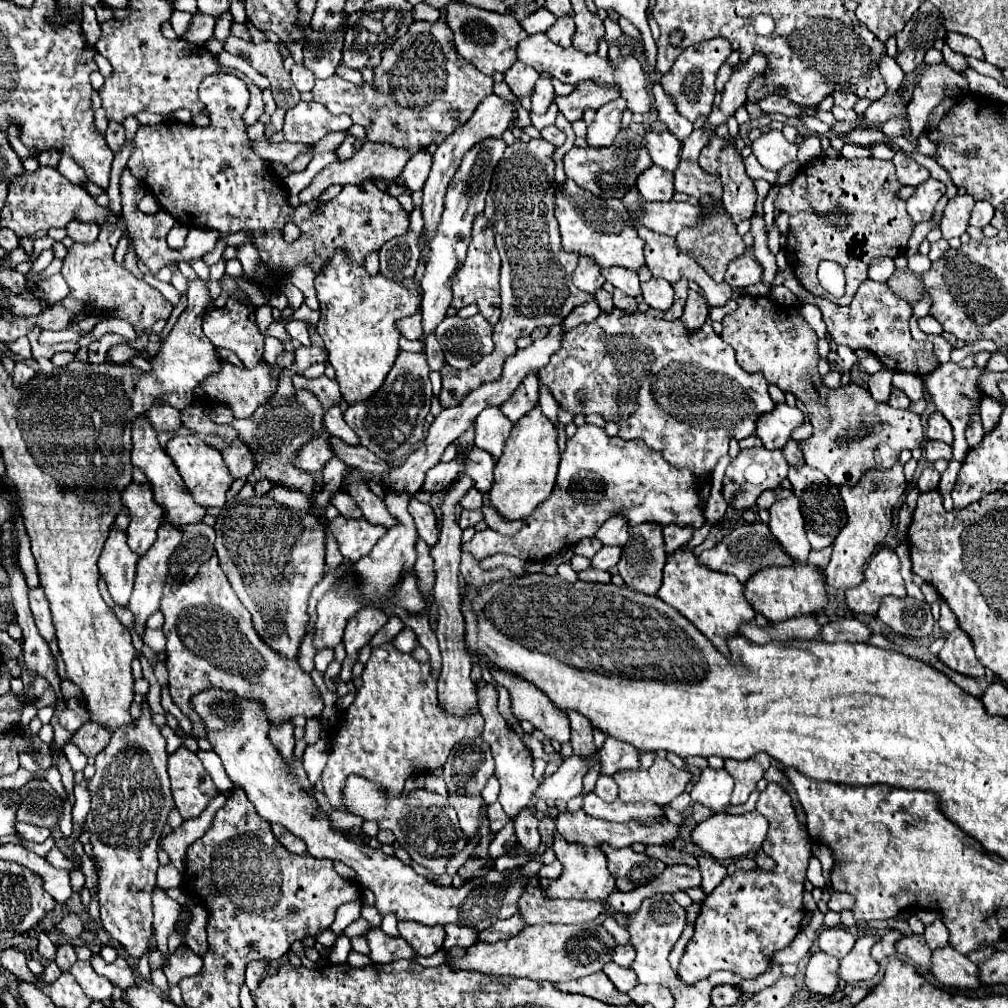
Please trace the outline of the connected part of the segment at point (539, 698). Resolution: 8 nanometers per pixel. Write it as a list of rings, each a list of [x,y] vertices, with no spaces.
[[[491,670],[495,682],[505,686],[511,694],[511,708],[519,720],[529,720],[537,730],[541,730],[549,740],[557,740],[559,744],[569,742],[571,726],[569,718],[563,710],[559,710],[547,696],[523,678],[515,674],[505,674],[503,670]]]

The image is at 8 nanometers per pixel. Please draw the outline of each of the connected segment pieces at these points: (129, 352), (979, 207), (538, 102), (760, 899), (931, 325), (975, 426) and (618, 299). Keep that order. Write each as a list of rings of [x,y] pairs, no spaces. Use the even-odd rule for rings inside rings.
[[[113,344],[113,346],[107,350],[107,360],[119,362],[119,364],[129,362],[129,358],[133,358],[133,356],[139,356],[139,350],[129,348],[127,344]]]
[[[979,200],[979,202],[975,204],[975,208],[973,208],[973,212],[971,212],[969,224],[971,224],[971,226],[977,226],[977,228],[987,226],[987,224],[991,222],[991,218],[993,218],[993,210],[995,210],[995,208],[993,208],[987,200]]]
[[[539,78],[535,82],[535,88],[531,92],[531,102],[533,102],[533,112],[535,114],[543,114],[547,112],[549,104],[553,102],[553,84],[547,78]]]
[[[767,784],[767,788],[761,792],[761,798],[757,802],[757,810],[767,818],[769,832],[763,842],[763,852],[771,856],[777,862],[775,872],[765,872],[761,868],[751,872],[733,872],[733,876],[727,876],[701,904],[701,914],[695,920],[695,934],[685,946],[685,954],[679,962],[679,978],[687,984],[695,984],[699,980],[705,980],[713,970],[729,970],[737,972],[741,978],[755,978],[759,976],[771,962],[771,956],[775,950],[785,948],[791,944],[791,940],[801,930],[801,920],[805,916],[803,908],[803,882],[805,882],[805,870],[807,862],[811,858],[811,840],[805,832],[805,826],[795,818],[795,810],[791,806],[789,794],[779,784]]]
[[[921,316],[921,318],[917,320],[917,324],[919,324],[919,328],[921,328],[925,334],[941,334],[941,332],[943,332],[943,326],[941,326],[935,318],[931,318],[931,316]]]
[[[971,414],[971,422],[969,422],[967,432],[965,432],[965,436],[967,436],[967,444],[969,444],[971,448],[975,448],[975,446],[983,440],[983,434],[985,434],[985,432],[983,432],[979,414]]]
[[[615,288],[615,292],[613,292],[613,304],[615,304],[615,308],[623,310],[625,314],[637,312],[637,302],[635,302],[635,298],[623,294],[619,288]]]

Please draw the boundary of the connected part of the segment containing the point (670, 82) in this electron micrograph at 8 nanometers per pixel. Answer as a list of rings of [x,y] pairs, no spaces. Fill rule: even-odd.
[[[713,38],[713,40],[705,40],[695,44],[693,48],[685,50],[679,54],[679,58],[675,60],[673,68],[663,74],[661,84],[665,88],[665,92],[669,92],[677,104],[677,110],[691,122],[695,122],[699,116],[709,114],[711,112],[711,104],[715,98],[715,78],[717,72],[721,68],[721,64],[729,58],[731,54],[731,44],[725,38]]]

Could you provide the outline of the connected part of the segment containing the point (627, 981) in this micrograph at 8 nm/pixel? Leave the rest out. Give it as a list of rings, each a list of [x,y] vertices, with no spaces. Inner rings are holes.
[[[609,962],[609,964],[603,968],[603,972],[607,974],[607,978],[615,984],[615,988],[617,988],[619,992],[629,992],[631,988],[637,986],[635,972],[629,970],[629,968],[621,968],[621,966]]]

